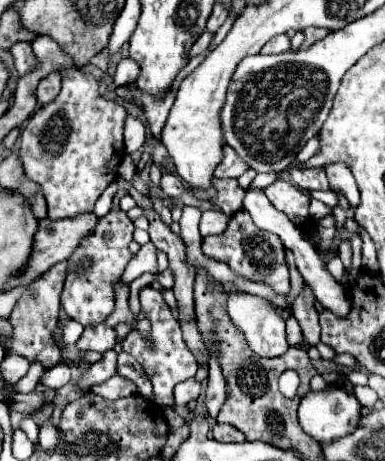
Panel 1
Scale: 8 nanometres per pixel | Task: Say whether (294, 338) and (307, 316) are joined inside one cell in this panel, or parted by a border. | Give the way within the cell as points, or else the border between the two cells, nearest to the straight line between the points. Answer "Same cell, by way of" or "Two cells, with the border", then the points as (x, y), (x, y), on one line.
Two cells, with the border (296, 319), (298, 320), (300, 327), (302, 328), (305, 343)

